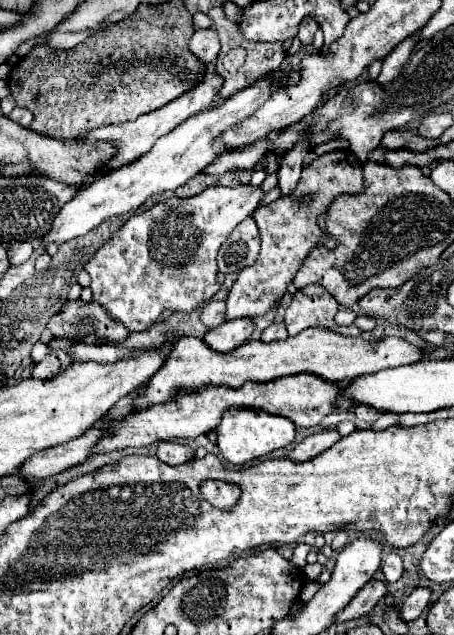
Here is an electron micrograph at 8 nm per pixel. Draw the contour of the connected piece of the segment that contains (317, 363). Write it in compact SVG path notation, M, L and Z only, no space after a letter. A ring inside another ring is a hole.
M322 326L306 328L296 336L290 336L280 342L270 342L270 344L260 342L260 340L250 340L228 354L216 354L214 350L204 346L200 338L184 336L172 344L172 350L164 366L152 376L152 380L148 380L146 392L134 400L134 410L174 398L174 392L178 388L184 388L188 392L204 384L228 384L232 388L238 388L248 380L268 382L282 376L290 376L290 374L302 374L302 372L314 374L326 382L338 384L362 374L372 374L382 368L414 364L426 354L430 354L430 350L414 346L400 336L386 336L376 342L366 342L364 338L332 334L332 330L322 328Z

